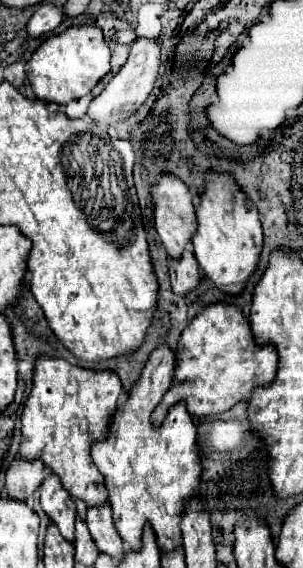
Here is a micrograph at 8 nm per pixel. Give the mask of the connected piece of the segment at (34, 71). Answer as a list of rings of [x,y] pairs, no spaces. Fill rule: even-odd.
[[[75,25],[59,35],[45,39],[27,63],[27,79],[37,95],[45,103],[67,105],[73,99],[89,95],[93,87],[111,71],[109,45],[95,25]]]

